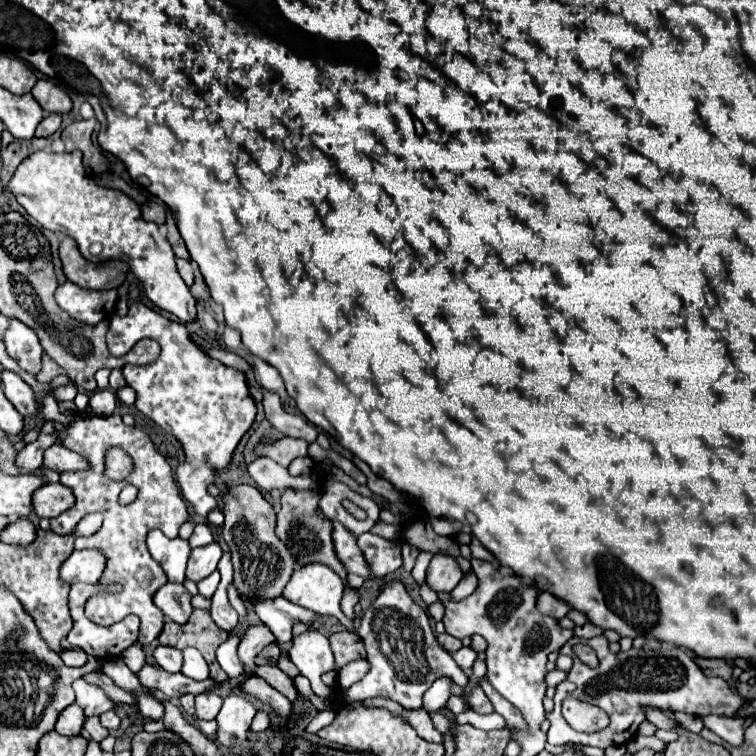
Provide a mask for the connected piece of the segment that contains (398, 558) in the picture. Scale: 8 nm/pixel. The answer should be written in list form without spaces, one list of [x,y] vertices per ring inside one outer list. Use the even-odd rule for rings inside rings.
[[[364,533],[358,537],[358,547],[368,563],[372,579],[382,579],[388,573],[394,573],[402,565],[402,555],[392,541],[382,539],[372,533]]]

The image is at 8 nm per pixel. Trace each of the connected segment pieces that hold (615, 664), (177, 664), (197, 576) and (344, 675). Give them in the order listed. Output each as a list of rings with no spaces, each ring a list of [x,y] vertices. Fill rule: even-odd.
[[[600,635],[594,639],[578,639],[572,637],[558,653],[572,655],[572,645],[588,643],[596,655],[600,665],[596,669],[586,667],[578,657],[574,657],[574,667],[570,669],[568,677],[556,685],[554,693],[554,709],[546,715],[550,721],[548,729],[548,743],[562,745],[562,743],[576,743],[576,745],[590,745],[606,749],[610,745],[624,745],[634,735],[642,721],[646,721],[646,707],[656,707],[666,713],[688,713],[696,717],[706,715],[734,715],[740,705],[742,697],[734,695],[728,689],[728,683],[722,677],[706,677],[702,669],[692,661],[692,657],[682,649],[668,649],[668,651],[644,651],[644,649],[630,649],[626,653],[610,653],[608,641]],[[566,697],[576,697],[588,701],[602,711],[608,713],[610,723],[608,727],[594,731],[594,733],[578,733],[574,731],[560,713],[560,703]]]
[[[160,645],[154,649],[154,659],[168,673],[178,673],[182,667],[182,651],[180,649]]]
[[[210,543],[204,547],[192,549],[188,567],[186,567],[186,577],[192,581],[200,581],[200,579],[208,577],[212,571],[216,571],[220,557],[222,557],[222,549],[218,543]]]
[[[360,659],[360,661],[350,661],[350,663],[346,663],[346,665],[338,671],[338,683],[340,683],[340,687],[348,687],[348,685],[360,681],[366,671],[368,671],[368,663],[364,663],[362,659]]]

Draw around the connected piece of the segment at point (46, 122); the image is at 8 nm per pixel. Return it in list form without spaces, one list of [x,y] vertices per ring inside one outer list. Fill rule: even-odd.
[[[48,113],[40,125],[36,127],[36,137],[50,137],[60,129],[60,115],[58,113]]]

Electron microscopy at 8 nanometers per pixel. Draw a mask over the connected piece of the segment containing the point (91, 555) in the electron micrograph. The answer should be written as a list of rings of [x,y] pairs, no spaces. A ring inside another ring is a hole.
[[[84,549],[74,551],[62,565],[60,565],[60,579],[66,583],[96,583],[104,569],[104,557],[98,551]]]

